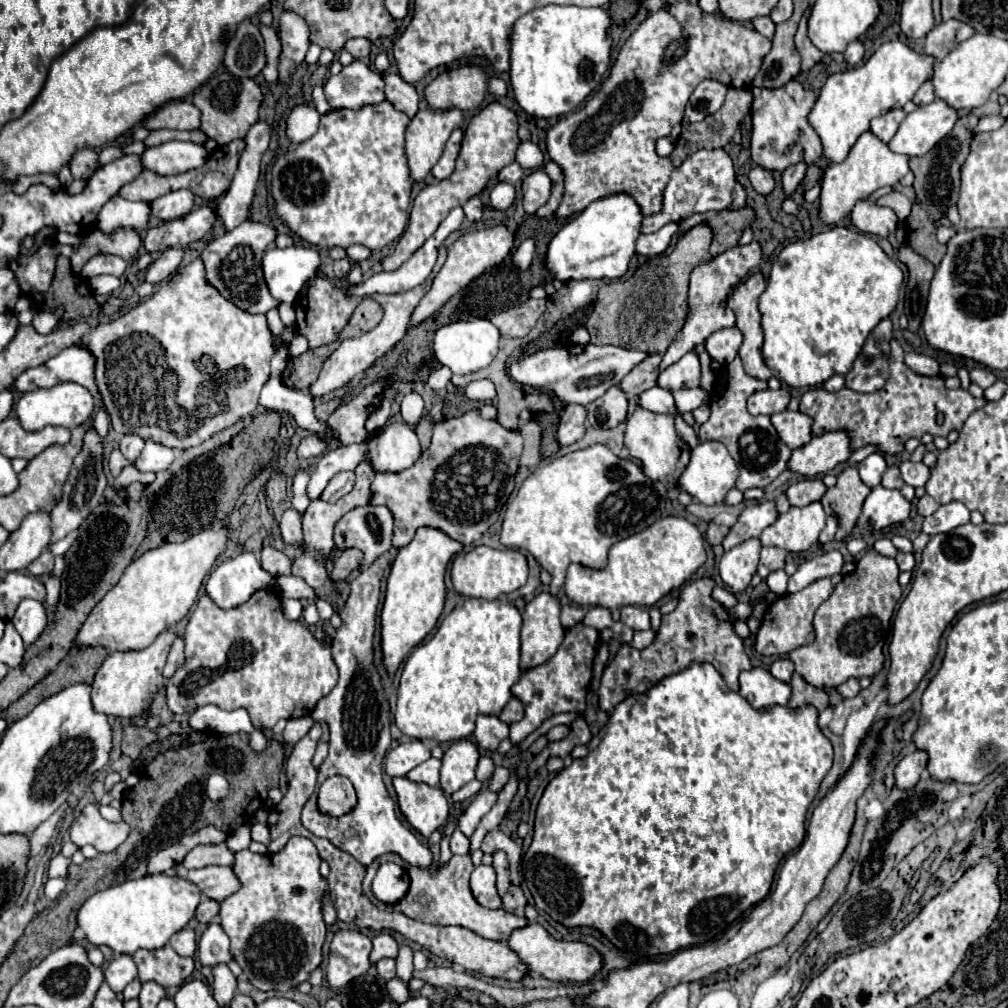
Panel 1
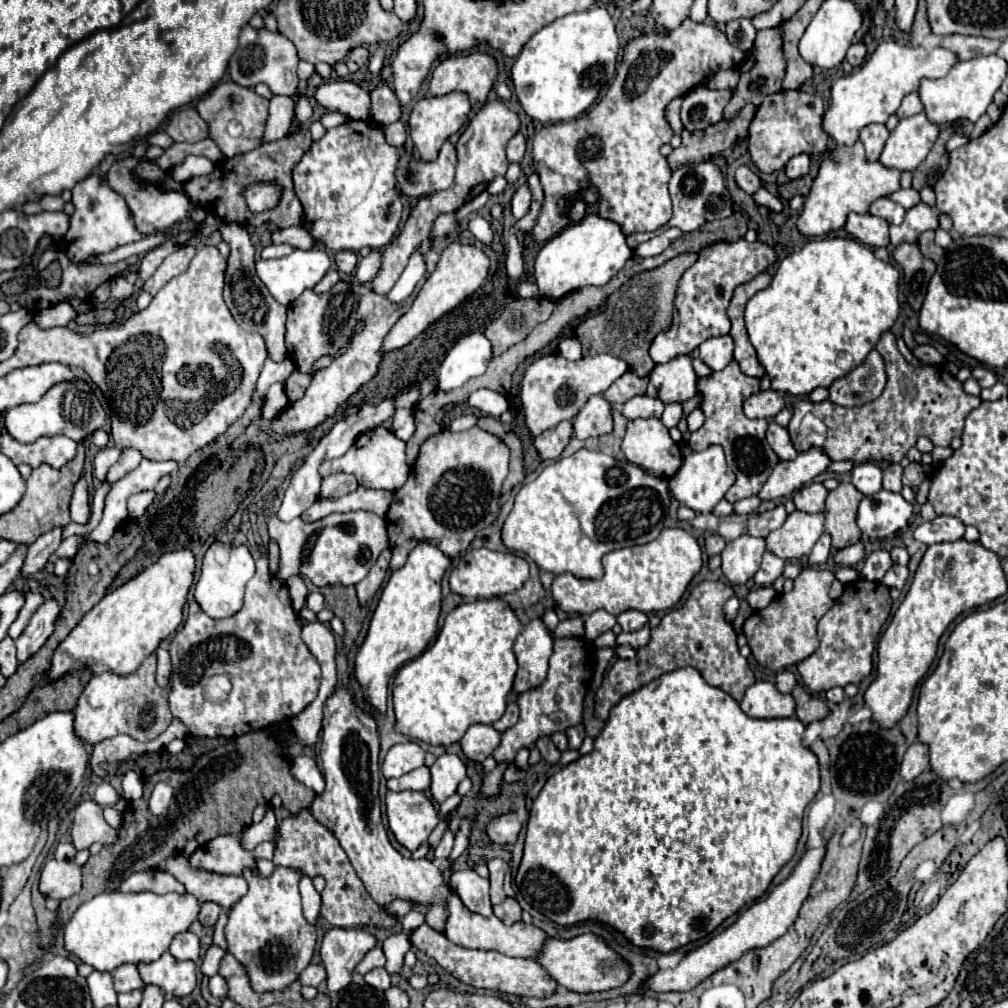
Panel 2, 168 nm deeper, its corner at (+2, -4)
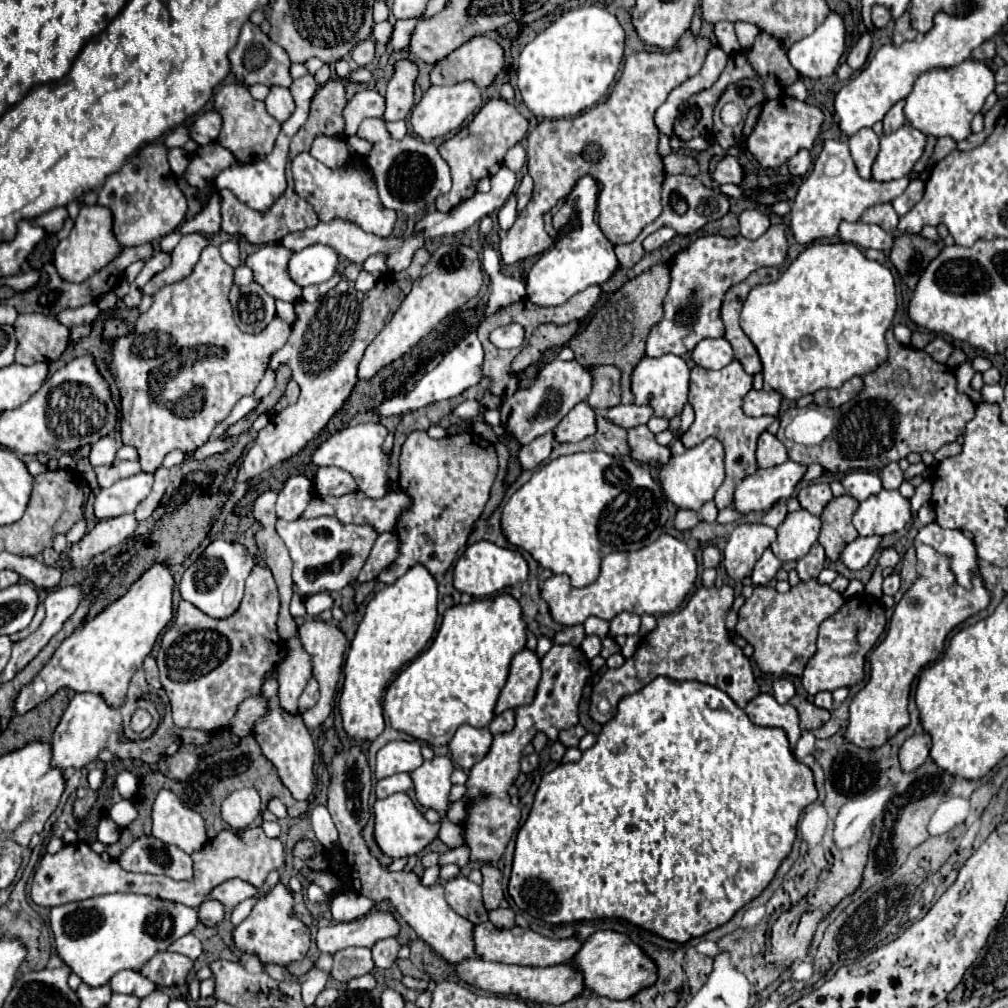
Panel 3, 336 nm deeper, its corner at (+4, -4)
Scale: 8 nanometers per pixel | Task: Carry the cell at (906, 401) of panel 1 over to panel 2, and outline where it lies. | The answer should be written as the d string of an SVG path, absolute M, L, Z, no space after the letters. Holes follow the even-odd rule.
M890 331L882 335L882 339L876 345L876 351L884 359L886 377L888 377L882 395L860 407L840 407L830 401L822 401L822 403L812 403L808 399L798 401L794 405L794 413L788 425L790 439L798 451L810 449L810 443L798 435L800 421L804 419L806 413L814 413L828 427L824 439L824 453L832 461L852 461L856 465L864 461L900 463L900 459L908 453L908 449L916 445L918 437L928 437L934 445L948 447L954 437L962 435L964 419L972 409L976 409L982 403L980 397L972 397L964 393L962 383L948 371L944 377L944 369L938 365L936 367L910 365L898 351L896 337ZM900 431L906 435L906 439L894 437Z

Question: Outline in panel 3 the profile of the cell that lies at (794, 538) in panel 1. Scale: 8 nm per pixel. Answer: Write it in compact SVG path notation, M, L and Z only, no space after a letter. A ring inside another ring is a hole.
M806 509L788 513L784 523L776 529L776 541L770 545L772 553L780 561L798 561L818 541L820 517Z

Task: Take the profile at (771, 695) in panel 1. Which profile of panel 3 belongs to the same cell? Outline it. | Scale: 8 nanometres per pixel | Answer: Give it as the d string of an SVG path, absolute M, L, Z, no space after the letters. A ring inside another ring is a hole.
M760 693L758 697L748 701L744 711L750 717L750 721L756 723L756 725L762 725L762 727L782 727L786 731L788 741L790 741L792 747L800 739L798 711L790 703L780 705L772 695Z

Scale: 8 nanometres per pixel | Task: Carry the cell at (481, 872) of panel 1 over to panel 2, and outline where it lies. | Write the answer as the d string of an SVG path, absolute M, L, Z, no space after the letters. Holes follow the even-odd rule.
M474 869L454 871L450 875L448 885L470 911L480 913L484 917L492 915L492 905L488 897L488 879L482 879Z

